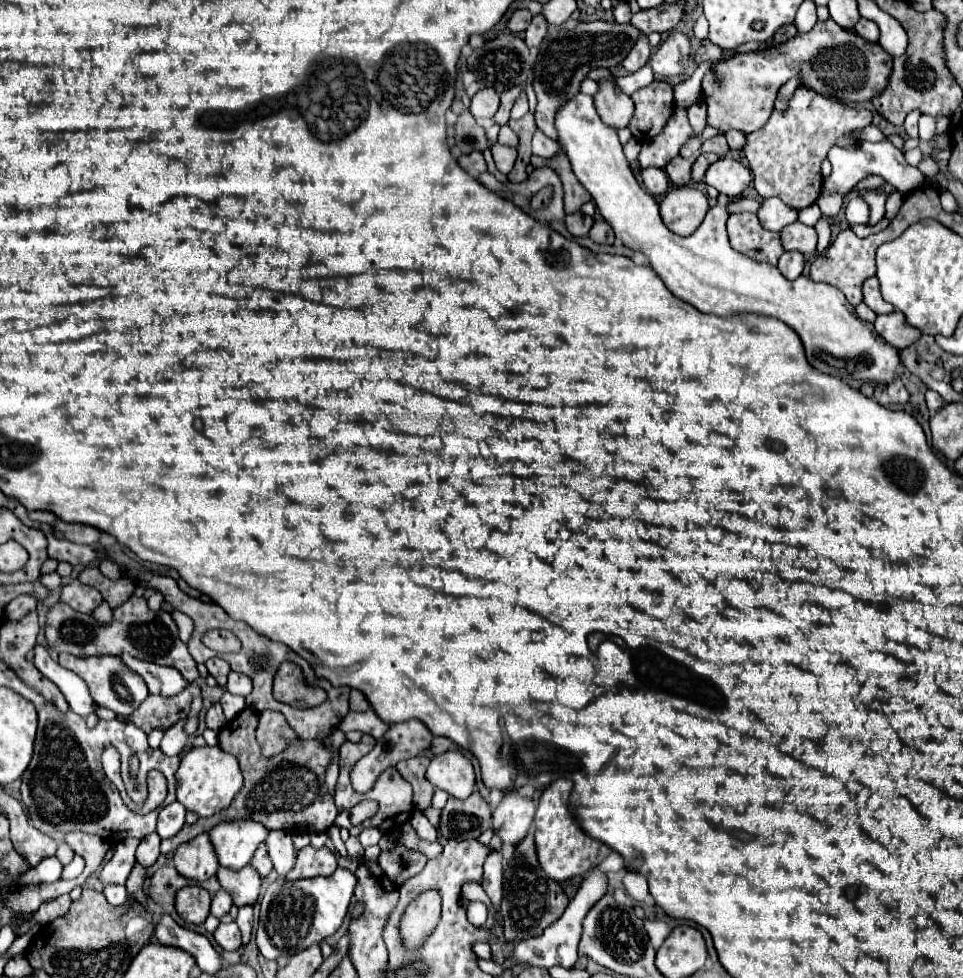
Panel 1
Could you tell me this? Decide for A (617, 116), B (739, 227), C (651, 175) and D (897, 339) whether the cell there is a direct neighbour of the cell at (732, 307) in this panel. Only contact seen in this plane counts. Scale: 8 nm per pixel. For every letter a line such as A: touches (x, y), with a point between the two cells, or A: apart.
A: touches (600, 117)
B: touches (740, 251)
C: touches (647, 191)
D: touches (883, 338)

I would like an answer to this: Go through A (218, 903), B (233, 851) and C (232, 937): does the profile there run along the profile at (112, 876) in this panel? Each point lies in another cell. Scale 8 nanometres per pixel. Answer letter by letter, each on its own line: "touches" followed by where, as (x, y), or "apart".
A: apart
B: apart
C: apart

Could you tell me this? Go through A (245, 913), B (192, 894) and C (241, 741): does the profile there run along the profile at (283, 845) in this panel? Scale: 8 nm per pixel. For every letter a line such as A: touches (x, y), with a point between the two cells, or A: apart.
A: apart
B: apart
C: touches (281, 829)

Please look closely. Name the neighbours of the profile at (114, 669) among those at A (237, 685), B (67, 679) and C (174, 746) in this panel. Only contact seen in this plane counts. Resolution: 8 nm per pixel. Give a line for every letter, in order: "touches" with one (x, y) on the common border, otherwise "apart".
A: apart
B: touches (82, 680)
C: apart

